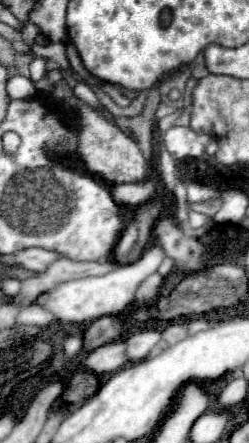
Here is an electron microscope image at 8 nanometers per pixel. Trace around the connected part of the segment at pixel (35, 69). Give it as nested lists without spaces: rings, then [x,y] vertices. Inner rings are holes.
[[[37,58],[34,59],[30,66],[30,79],[34,82],[39,81],[45,74],[45,63],[46,60],[44,58]],[[36,61],[42,61],[42,62],[36,62]]]

